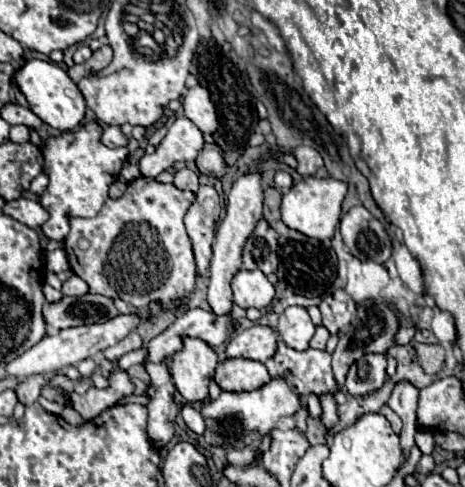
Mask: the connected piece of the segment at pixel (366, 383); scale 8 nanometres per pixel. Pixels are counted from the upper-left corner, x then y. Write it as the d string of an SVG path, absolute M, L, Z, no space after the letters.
M363 354L349 368L345 386L353 396L367 396L379 390L387 378L385 354Z

